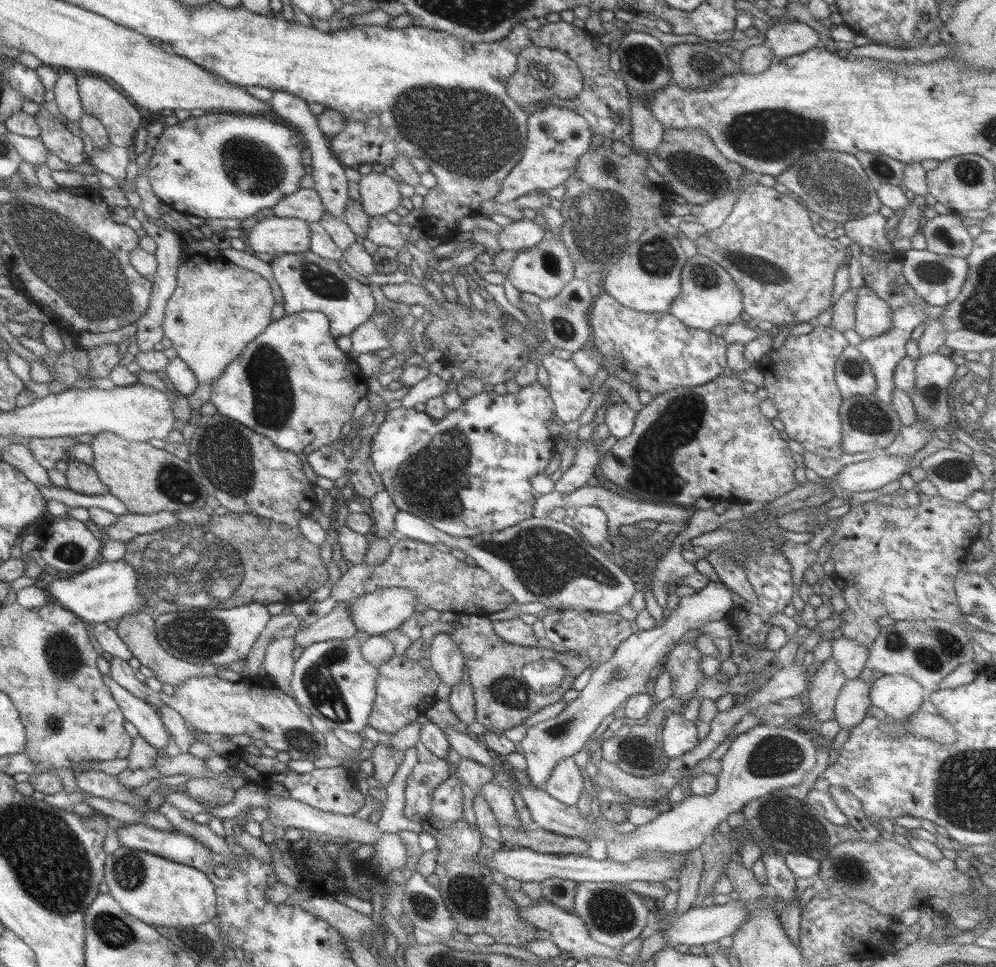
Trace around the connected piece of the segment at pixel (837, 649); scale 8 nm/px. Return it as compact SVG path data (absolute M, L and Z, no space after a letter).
M842 636L839 640L832 639L831 658L847 680L854 680L864 670L868 648Z

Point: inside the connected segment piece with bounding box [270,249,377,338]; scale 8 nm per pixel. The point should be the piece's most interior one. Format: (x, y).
(308, 282)

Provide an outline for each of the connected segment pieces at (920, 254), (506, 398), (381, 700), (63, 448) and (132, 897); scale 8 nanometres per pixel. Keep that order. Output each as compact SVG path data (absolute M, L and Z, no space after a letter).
M910 248L902 253L903 275L908 284L930 305L946 306L955 300L969 273L966 258L955 256L940 256L928 249L914 250Z
M537 380L523 386L518 394L482 391L464 399L460 408L448 411L441 419L401 406L388 411L379 424L371 438L369 457L385 491L402 512L410 512L456 538L498 532L533 517L531 479L544 474L556 452L557 444L548 429L554 416L549 387Z
M394 655L378 668L376 680L376 698L370 711L367 726L376 728L381 737L387 737L403 726L417 720L436 702L435 691L441 683L438 675L431 669L420 665L419 661L405 655Z
M73 437L28 439L27 447L33 452L34 458L46 469L52 470L60 459L67 459L69 450L78 443Z
M121 846L105 858L103 880L120 908L148 926L186 928L216 921L215 886L200 869Z

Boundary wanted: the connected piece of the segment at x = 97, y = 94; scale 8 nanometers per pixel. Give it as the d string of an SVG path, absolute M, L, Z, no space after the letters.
M78 75L77 87L83 113L90 114L92 118L96 118L103 124L112 145L132 149L137 131L142 124L142 116L140 116L140 112L136 110L134 104L130 104L130 100L126 96L122 96L116 88L113 88L108 82L101 80L99 77Z

